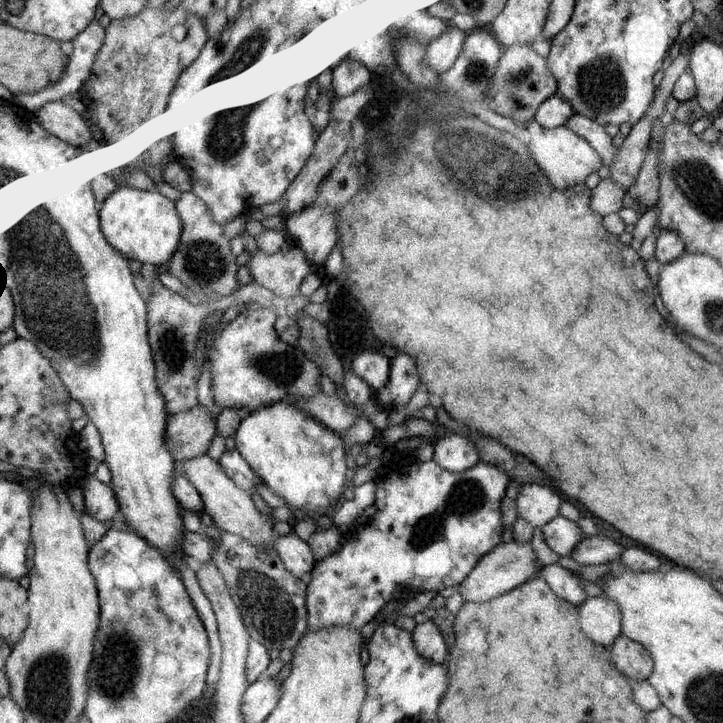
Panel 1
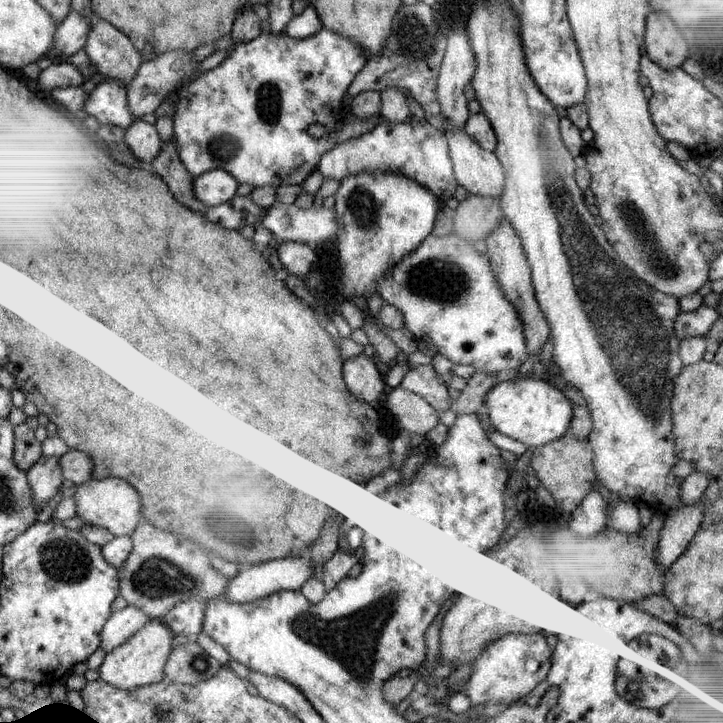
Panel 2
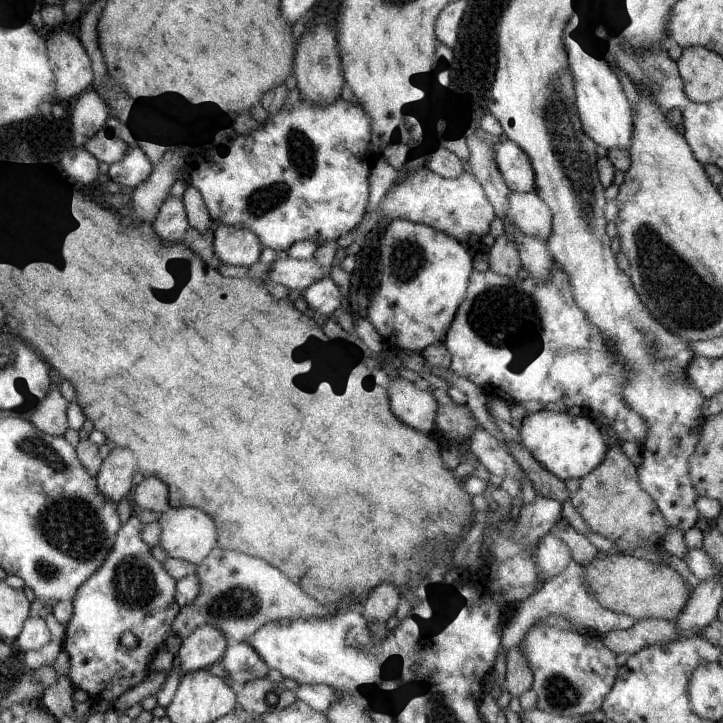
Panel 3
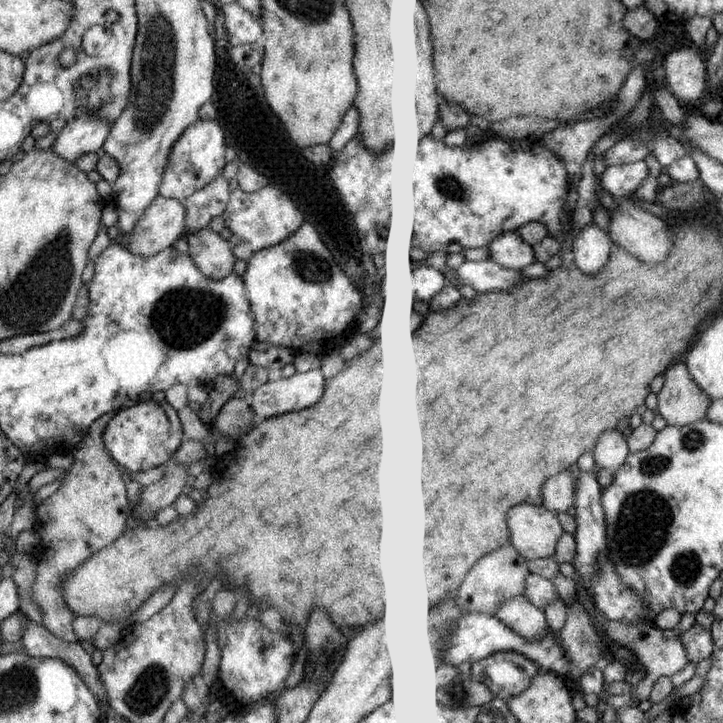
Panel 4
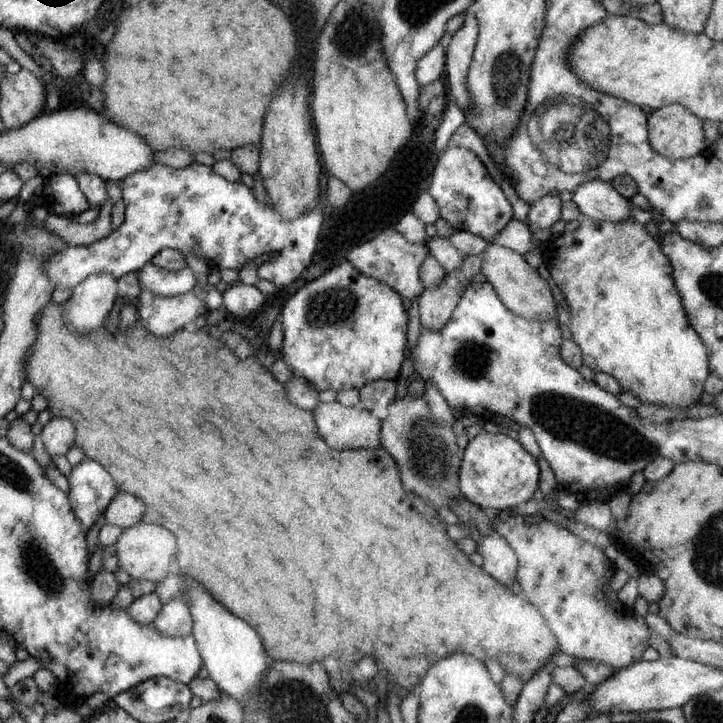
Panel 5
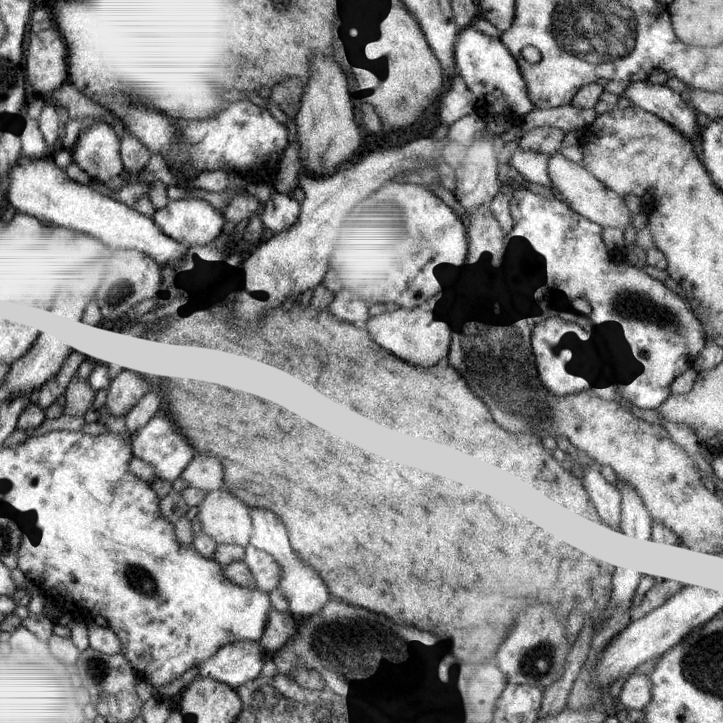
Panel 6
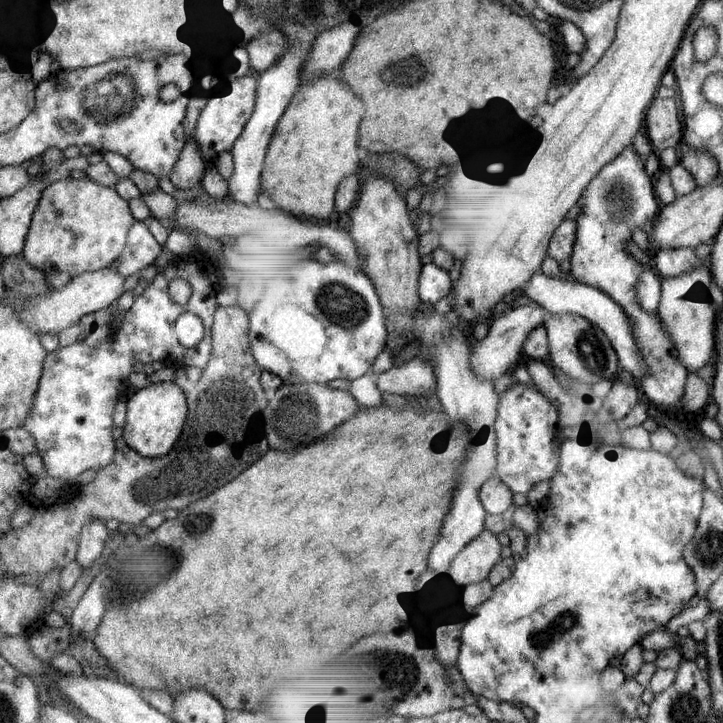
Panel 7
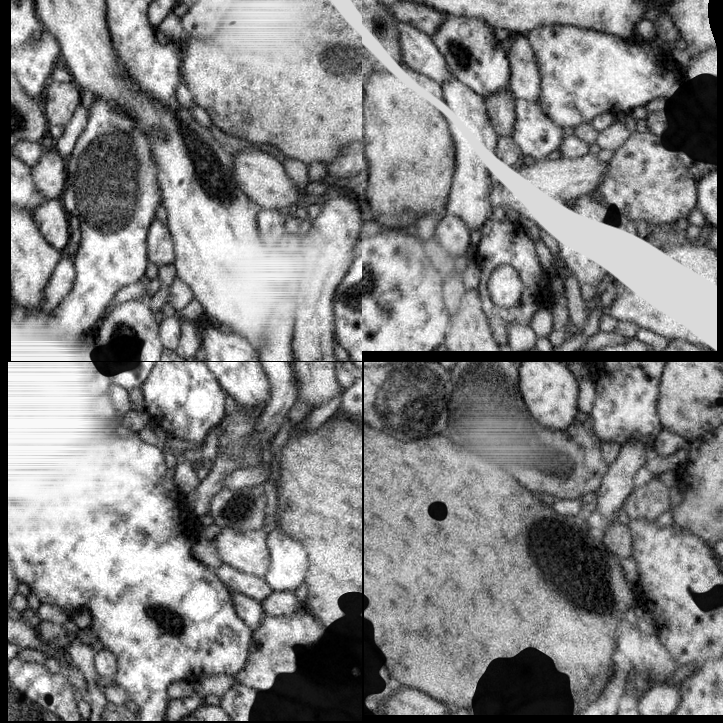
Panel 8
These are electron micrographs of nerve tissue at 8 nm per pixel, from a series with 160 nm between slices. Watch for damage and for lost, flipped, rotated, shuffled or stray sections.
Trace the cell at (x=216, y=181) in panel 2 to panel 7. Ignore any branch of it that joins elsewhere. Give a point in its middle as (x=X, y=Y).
(x=568, y=298)

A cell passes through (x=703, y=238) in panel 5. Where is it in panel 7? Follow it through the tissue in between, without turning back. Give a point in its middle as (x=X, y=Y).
(x=5, y=181)

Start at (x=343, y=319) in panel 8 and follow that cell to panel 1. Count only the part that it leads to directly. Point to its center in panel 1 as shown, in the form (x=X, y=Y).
(x=295, y=456)

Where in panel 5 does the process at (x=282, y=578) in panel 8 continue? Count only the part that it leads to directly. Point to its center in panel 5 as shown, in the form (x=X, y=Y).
(x=175, y=619)

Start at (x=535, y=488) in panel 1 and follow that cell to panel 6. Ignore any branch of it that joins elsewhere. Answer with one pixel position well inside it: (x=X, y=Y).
(x=133, y=278)

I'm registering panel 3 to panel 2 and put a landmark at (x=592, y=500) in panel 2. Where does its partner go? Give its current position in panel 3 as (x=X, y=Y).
(x=641, y=538)

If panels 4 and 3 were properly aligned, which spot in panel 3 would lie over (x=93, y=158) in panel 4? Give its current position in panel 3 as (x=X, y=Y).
(x=614, y=158)

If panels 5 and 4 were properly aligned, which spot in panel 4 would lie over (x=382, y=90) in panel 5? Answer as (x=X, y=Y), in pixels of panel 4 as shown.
(x=280, y=53)

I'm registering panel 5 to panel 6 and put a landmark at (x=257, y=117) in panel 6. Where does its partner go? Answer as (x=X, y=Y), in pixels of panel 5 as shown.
(x=220, y=189)

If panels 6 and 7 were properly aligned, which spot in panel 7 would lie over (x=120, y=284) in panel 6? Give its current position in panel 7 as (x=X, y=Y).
(x=590, y=336)

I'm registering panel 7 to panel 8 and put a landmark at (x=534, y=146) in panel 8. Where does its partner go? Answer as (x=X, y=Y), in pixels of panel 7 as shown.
(x=182, y=180)

